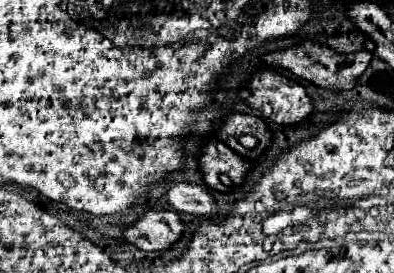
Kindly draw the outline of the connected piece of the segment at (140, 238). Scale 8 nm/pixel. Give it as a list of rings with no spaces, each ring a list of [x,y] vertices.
[[[148,209],[140,221],[124,231],[126,239],[142,251],[166,251],[184,235],[184,221],[174,211]]]

